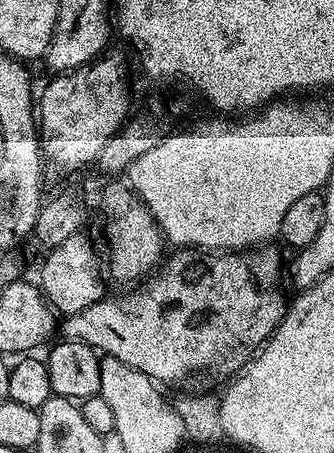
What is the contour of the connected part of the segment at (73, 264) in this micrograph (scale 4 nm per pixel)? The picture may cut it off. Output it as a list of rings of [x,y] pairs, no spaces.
[[[80,233],[69,237],[61,245],[50,248],[46,252],[47,255],[43,259],[43,264],[39,267],[39,279],[37,278],[38,286],[41,288],[44,299],[51,304],[52,308],[60,316],[76,315],[85,309],[89,309],[89,305],[93,305],[98,299],[104,298],[103,291],[103,275],[105,279],[105,271],[99,268],[99,259],[101,263],[101,255],[95,252],[95,247],[86,239],[86,234]]]

